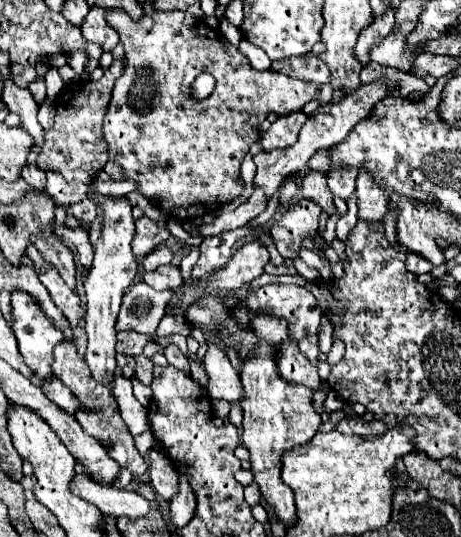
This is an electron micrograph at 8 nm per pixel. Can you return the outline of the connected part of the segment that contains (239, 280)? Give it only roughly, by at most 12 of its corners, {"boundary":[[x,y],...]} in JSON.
{"boundary":[[259,239],[235,251],[209,277],[207,291],[233,291],[251,283],[269,263]]}

